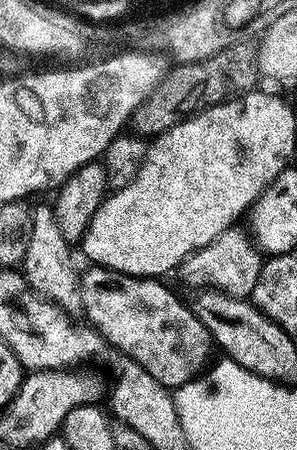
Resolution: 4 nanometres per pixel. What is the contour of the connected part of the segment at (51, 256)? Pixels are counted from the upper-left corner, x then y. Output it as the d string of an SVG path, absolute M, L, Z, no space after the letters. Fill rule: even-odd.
M48 204L36 206L33 211L32 232L26 242L22 271L33 292L58 305L72 319L78 320L84 316L85 302L81 293L82 278L79 270L76 270L72 250L72 244L58 228L53 207Z

